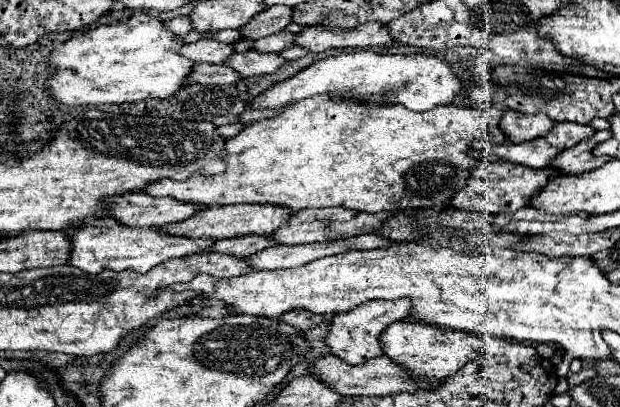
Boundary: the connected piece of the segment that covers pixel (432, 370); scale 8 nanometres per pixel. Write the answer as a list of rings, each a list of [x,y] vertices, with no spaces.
[[[421,320],[393,322],[381,334],[381,344],[383,344],[385,356],[389,356],[391,360],[395,360],[403,368],[407,368],[409,374],[419,378],[423,388],[427,388],[427,390],[435,388],[435,384],[431,380],[443,382],[447,376],[457,372],[469,360],[481,358],[481,354],[485,354],[483,336],[467,334],[467,332],[461,332],[461,330],[449,330],[449,328],[433,326],[433,324],[425,324]]]

